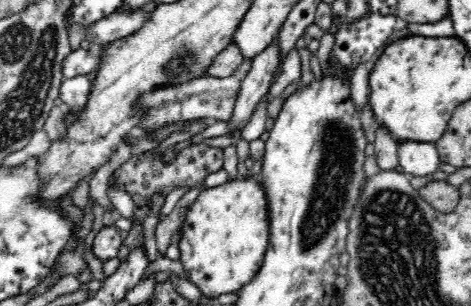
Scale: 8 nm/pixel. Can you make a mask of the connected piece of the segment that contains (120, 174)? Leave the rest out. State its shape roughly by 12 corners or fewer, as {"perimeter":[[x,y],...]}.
{"perimeter":[[203,142],[175,161],[132,154],[114,172],[136,205],[223,169],[223,149]]}

